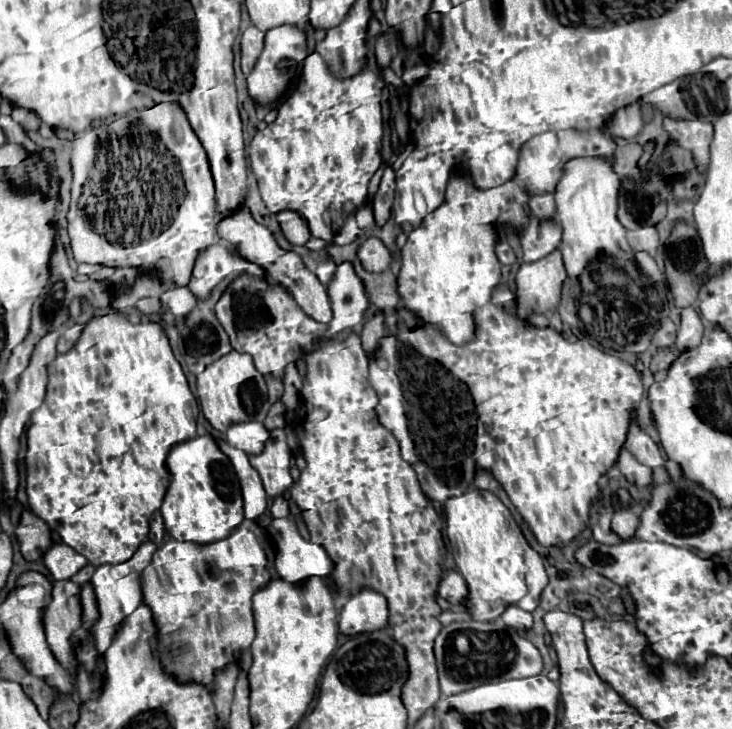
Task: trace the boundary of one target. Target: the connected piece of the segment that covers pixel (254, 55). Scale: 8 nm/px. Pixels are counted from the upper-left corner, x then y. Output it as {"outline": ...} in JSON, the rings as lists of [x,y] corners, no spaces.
{"outline":[[[249,26],[241,36],[241,70],[245,76],[253,70],[261,50],[263,50],[263,38],[265,38],[265,34],[261,30],[257,30],[255,26]]]}

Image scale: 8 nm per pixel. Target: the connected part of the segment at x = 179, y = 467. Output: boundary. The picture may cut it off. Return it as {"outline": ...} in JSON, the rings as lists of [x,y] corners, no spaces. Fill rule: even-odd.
{"outline":[[[197,436],[173,446],[167,468],[171,472],[171,486],[165,494],[161,514],[171,538],[211,544],[227,538],[243,522],[243,496],[237,474],[213,436]]]}

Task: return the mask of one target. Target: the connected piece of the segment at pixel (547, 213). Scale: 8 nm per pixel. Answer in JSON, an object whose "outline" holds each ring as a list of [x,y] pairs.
{"outline":[[[533,194],[529,198],[529,210],[531,210],[531,214],[535,214],[541,220],[553,218],[555,216],[553,194]]]}

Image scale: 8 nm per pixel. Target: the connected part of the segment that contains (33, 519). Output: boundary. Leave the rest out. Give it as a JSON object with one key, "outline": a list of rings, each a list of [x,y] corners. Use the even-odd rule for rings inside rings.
{"outline":[[[29,510],[23,512],[21,524],[15,528],[15,536],[25,560],[41,560],[43,554],[51,548],[49,526]]]}

